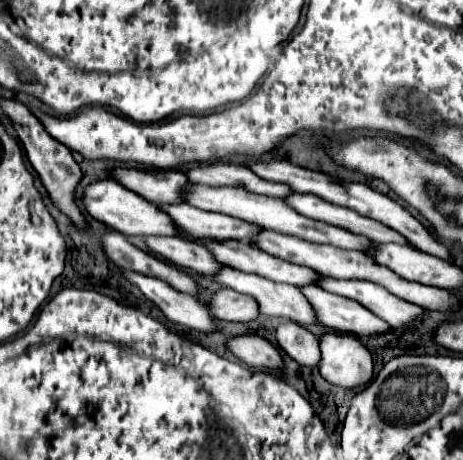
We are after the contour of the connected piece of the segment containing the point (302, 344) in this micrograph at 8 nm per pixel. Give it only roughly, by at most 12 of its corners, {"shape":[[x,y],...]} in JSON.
{"shape":[[280,323],[280,349],[296,363],[316,367],[318,339],[304,325]]}

